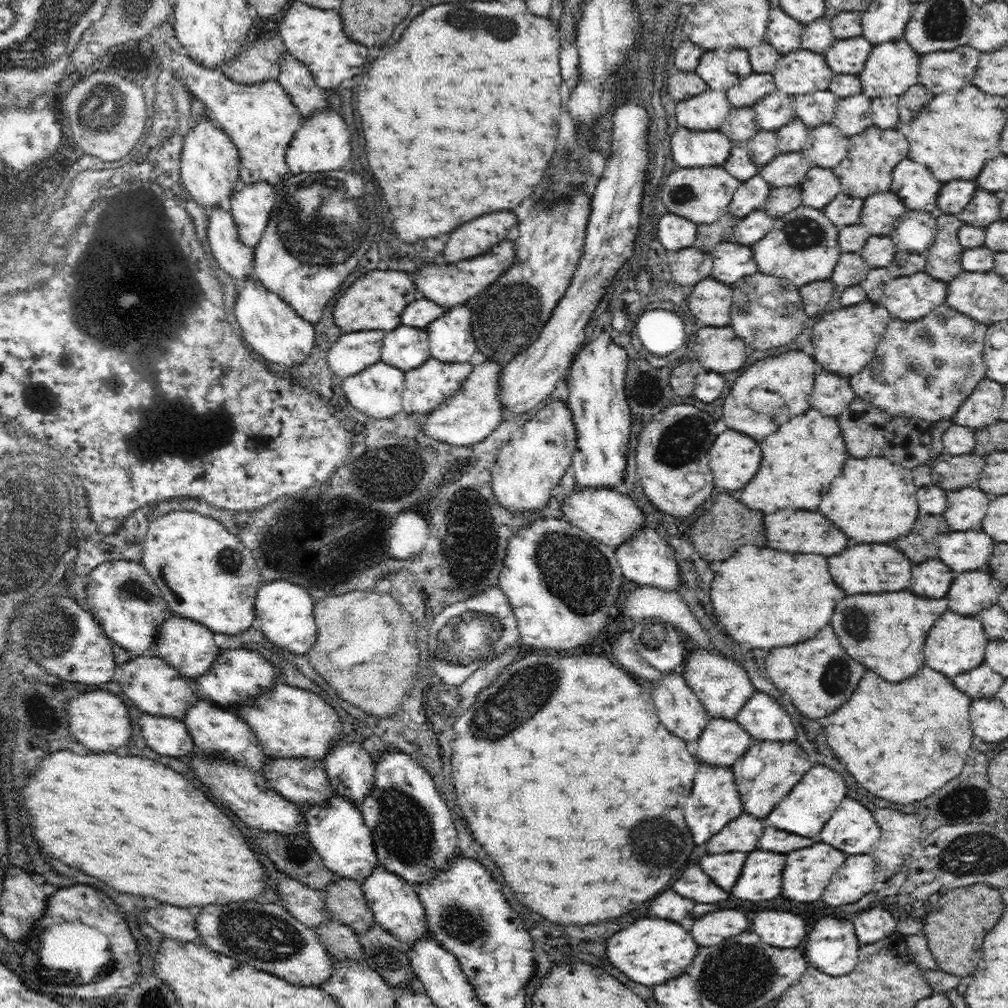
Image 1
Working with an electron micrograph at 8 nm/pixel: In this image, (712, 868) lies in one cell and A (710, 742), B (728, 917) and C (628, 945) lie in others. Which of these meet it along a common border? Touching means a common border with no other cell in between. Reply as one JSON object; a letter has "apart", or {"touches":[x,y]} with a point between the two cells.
{"A":"apart","B":"apart","C":"apart"}

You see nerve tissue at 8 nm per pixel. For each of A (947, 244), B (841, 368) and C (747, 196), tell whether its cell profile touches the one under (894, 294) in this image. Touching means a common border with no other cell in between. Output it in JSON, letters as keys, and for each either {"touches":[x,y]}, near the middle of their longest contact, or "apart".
{"A":{"touches":[934,277]},"B":{"touches":[886,309]},"C":"apart"}

